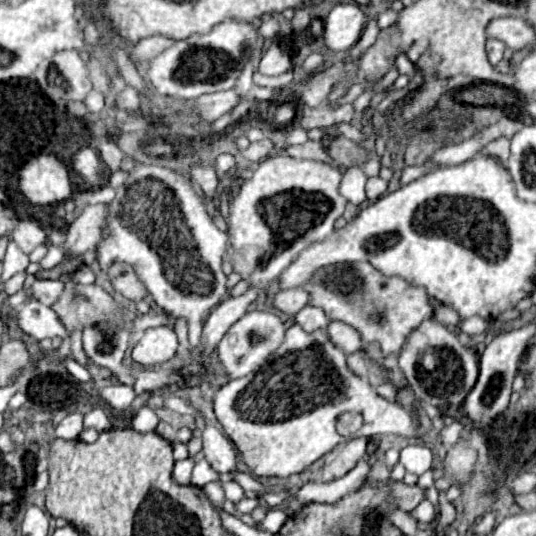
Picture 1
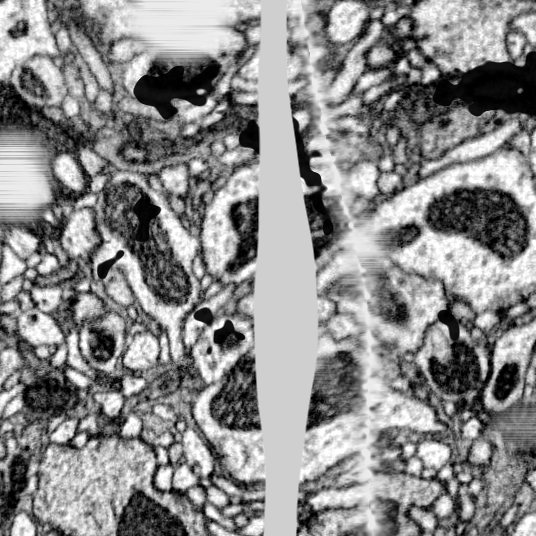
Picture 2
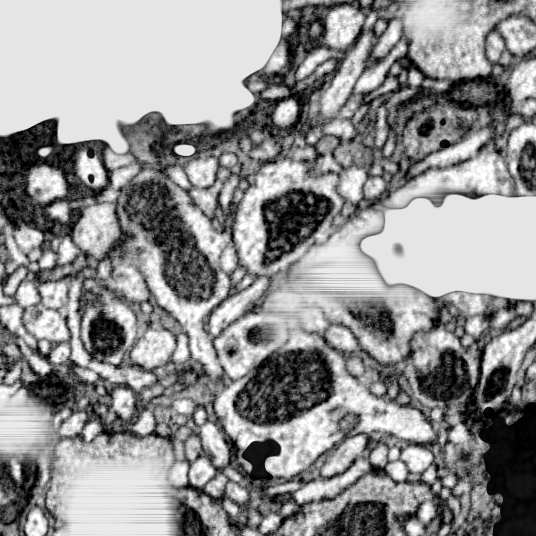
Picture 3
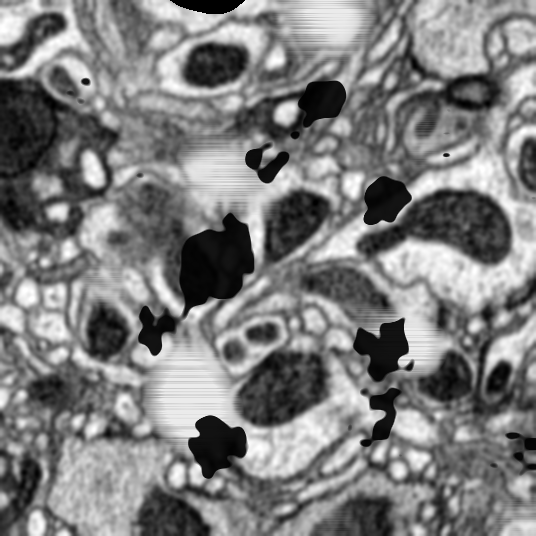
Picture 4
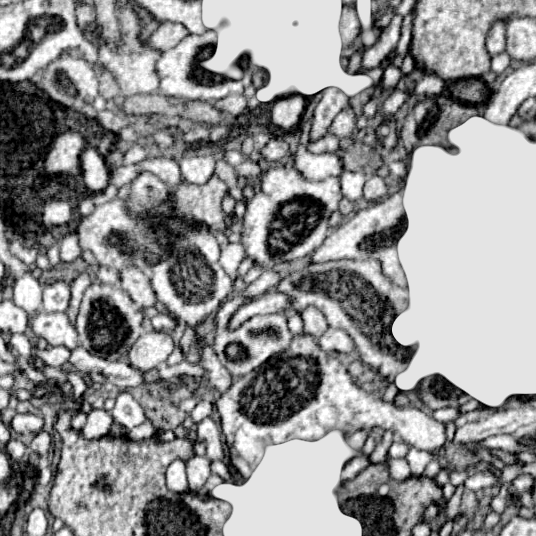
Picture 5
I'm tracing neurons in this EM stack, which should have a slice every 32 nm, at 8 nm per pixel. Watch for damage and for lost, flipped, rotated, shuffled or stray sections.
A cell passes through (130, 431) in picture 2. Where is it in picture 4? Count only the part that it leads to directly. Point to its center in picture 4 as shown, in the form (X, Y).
(146, 426)

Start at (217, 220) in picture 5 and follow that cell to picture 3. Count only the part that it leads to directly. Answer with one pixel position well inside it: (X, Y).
(208, 200)

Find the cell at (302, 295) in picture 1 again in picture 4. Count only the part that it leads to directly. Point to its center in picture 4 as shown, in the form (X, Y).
(278, 301)

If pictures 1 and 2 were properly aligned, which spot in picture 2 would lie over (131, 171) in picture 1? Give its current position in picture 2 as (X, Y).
(108, 176)

